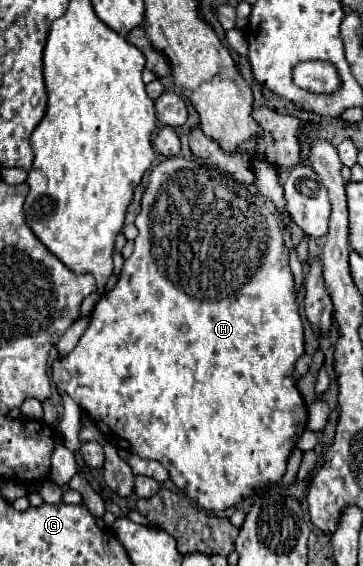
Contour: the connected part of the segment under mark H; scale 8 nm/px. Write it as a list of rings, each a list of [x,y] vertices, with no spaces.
[[[171,157],[157,163],[149,173],[149,183],[143,193],[141,211],[137,213],[135,225],[139,235],[135,239],[135,251],[119,273],[117,285],[107,291],[91,313],[91,323],[75,349],[65,357],[57,357],[51,365],[53,381],[59,395],[69,395],[99,427],[107,443],[127,449],[141,459],[159,461],[171,475],[171,481],[183,489],[199,507],[207,511],[223,511],[235,507],[243,499],[251,497],[257,489],[275,485],[283,479],[287,459],[297,445],[299,435],[307,429],[307,405],[297,391],[293,377],[295,361],[303,355],[303,323],[299,317],[299,305],[295,299],[295,281],[289,269],[289,251],[285,237],[279,227],[279,219],[261,199],[251,185],[241,185],[233,177],[219,173],[215,167],[189,161],[183,157]]]

